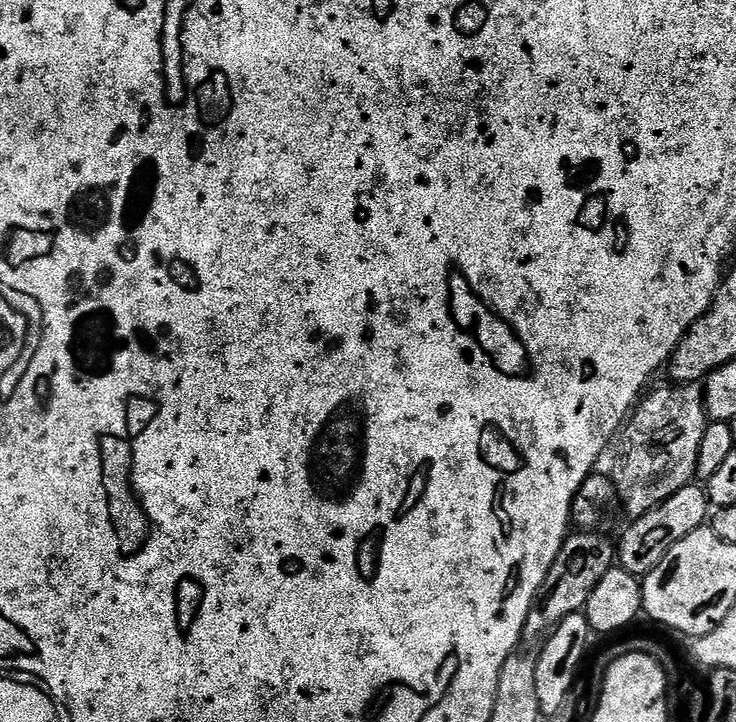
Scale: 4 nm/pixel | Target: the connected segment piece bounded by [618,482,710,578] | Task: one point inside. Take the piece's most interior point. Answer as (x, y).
(644, 544)

